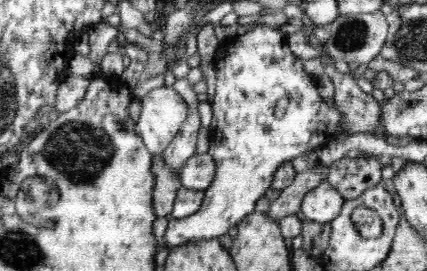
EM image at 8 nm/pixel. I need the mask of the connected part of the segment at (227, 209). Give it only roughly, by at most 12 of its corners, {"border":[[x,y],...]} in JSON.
{"border":[[267,25],[216,62],[201,207],[158,250],[226,234],[341,114]]}

